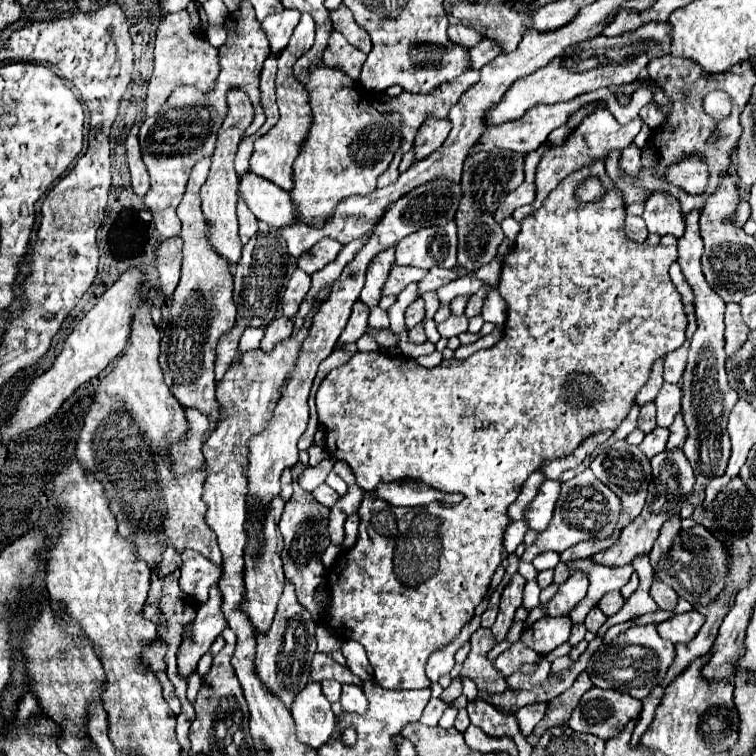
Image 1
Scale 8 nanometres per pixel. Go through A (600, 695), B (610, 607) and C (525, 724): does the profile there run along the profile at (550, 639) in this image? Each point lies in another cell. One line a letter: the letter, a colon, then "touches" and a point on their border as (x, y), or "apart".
A: apart
B: apart
C: apart

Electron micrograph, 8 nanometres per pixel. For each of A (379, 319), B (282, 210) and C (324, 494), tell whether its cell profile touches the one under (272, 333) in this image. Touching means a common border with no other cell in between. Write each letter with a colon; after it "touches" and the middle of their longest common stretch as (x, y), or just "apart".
A: apart
B: apart
C: apart

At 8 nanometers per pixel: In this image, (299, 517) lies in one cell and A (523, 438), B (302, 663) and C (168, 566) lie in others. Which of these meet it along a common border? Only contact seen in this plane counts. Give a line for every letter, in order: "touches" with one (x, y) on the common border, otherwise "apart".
A: touches (326, 576)
B: touches (301, 603)
C: apart

